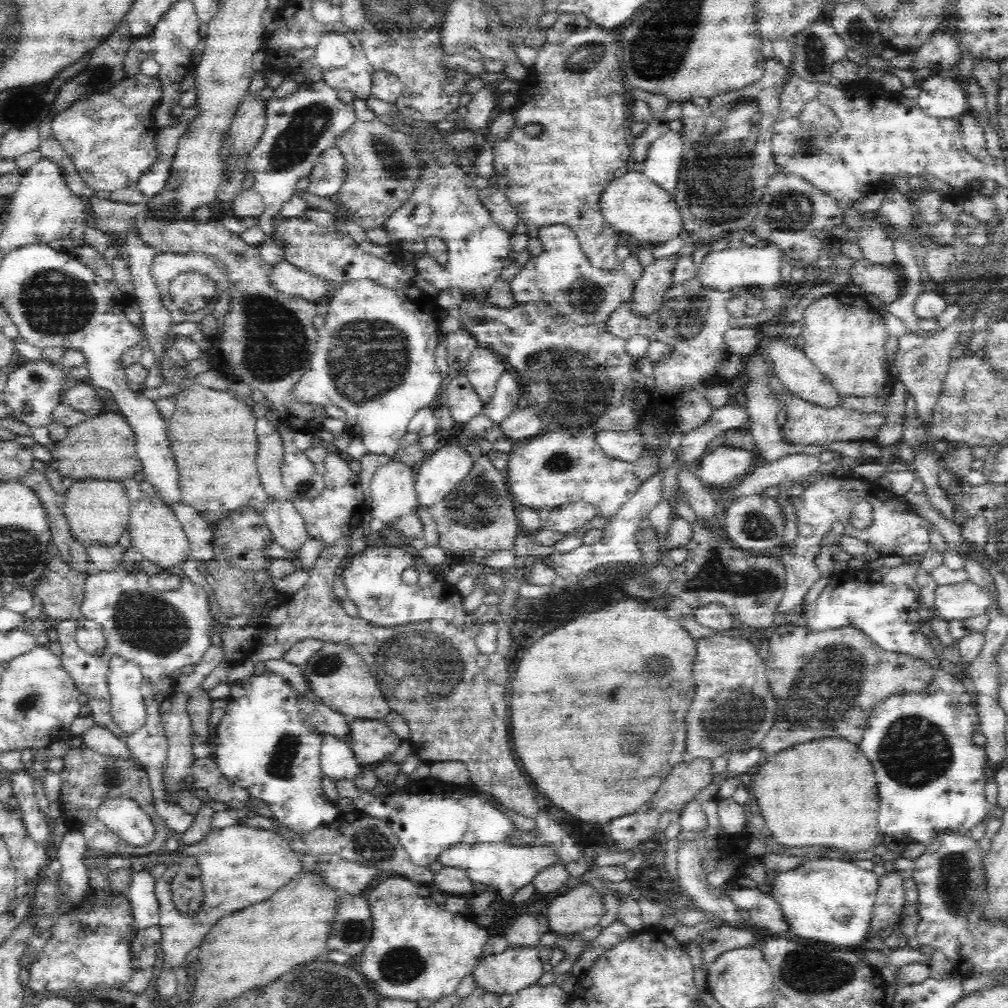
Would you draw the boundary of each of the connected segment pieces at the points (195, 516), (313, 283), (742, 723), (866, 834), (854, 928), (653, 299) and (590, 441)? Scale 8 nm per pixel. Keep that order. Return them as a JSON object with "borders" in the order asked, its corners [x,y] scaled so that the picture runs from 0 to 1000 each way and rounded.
{"borders":[[[[179,501],[172,506],[174,514],[182,523],[189,551],[198,559],[205,559],[212,554],[211,528],[198,509],[188,501]]],[[[283,256],[271,262],[268,278],[274,288],[311,301],[314,301],[321,294],[331,292],[332,288],[339,284],[339,280],[310,272],[307,268],[292,264]]],[[[711,629],[691,635],[691,648],[688,657],[688,675],[691,680],[689,691],[682,703],[679,756],[722,752],[727,746],[753,741],[768,720],[771,696],[761,674],[758,653],[752,650],[752,644],[740,633],[726,634]]],[[[815,732],[815,734],[806,734],[800,736],[800,738],[792,738],[792,740],[784,740],[768,748],[759,754],[752,766],[745,772],[740,774],[741,781],[746,788],[746,793],[754,800],[753,807],[756,808],[759,813],[759,819],[764,823],[767,829],[767,834],[771,837],[778,837],[778,839],[786,839],[786,841],[792,841],[792,839],[825,839],[825,842],[839,841],[841,845],[855,845],[855,843],[864,843],[869,835],[869,829],[872,827],[872,821],[870,818],[870,810],[872,807],[872,786],[870,783],[870,774],[866,760],[863,760],[861,752],[855,748],[855,744],[845,738],[845,736],[839,736],[837,732]]],[[[808,853],[787,863],[771,866],[766,886],[786,922],[796,931],[819,935],[831,940],[853,938],[863,929],[863,911],[870,891],[872,871],[837,853]]],[[[665,253],[661,256],[651,257],[649,262],[638,266],[638,273],[630,280],[628,293],[625,298],[625,307],[627,307],[627,311],[631,314],[642,317],[649,308],[653,306],[657,296],[659,296],[659,292],[661,292],[661,288],[665,286],[667,281],[667,264],[669,264],[669,260],[673,255],[673,253]]],[[[544,429],[528,436],[513,439],[505,450],[504,465],[501,468],[504,487],[510,500],[534,506],[547,506],[563,500],[579,497],[591,505],[591,511],[605,515],[631,490],[634,484],[633,474],[628,460],[604,454],[593,443],[587,430],[564,431],[563,429]]]]}

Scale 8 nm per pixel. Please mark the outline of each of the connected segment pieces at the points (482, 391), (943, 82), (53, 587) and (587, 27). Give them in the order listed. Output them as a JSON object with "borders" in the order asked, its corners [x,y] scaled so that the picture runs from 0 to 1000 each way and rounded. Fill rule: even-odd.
{"borders":[[[[476,343],[470,346],[464,361],[458,366],[478,400],[486,398],[500,369],[497,354]]],[[[924,73],[918,77],[914,84],[912,96],[909,98],[909,105],[913,106],[920,114],[927,117],[944,117],[949,118],[954,113],[962,109],[959,100],[957,86],[953,78],[945,75],[936,75],[933,73]]],[[[58,551],[50,554],[45,569],[31,583],[40,593],[41,613],[46,616],[80,615],[85,570],[71,566]]],[[[557,13],[555,19],[543,29],[542,34],[544,34],[544,42],[541,46],[534,49],[534,58],[531,63],[525,66],[524,73],[514,82],[515,91],[512,95],[512,101],[506,110],[509,118],[510,125],[505,130],[502,136],[491,136],[491,139],[487,143],[488,147],[488,164],[492,179],[501,178],[504,183],[501,187],[501,194],[504,197],[504,201],[508,203],[512,210],[515,212],[515,218],[517,218],[522,224],[522,230],[525,234],[525,241],[522,248],[525,250],[525,254],[534,254],[538,249],[538,241],[534,237],[534,230],[541,224],[548,223],[562,223],[571,231],[571,236],[573,241],[575,241],[575,247],[577,251],[581,253],[581,257],[585,259],[585,263],[593,268],[609,268],[617,267],[616,258],[611,254],[611,246],[613,246],[613,230],[610,229],[598,215],[596,211],[595,197],[597,192],[599,192],[599,187],[609,179],[609,171],[617,165],[621,165],[623,161],[623,156],[627,153],[627,144],[625,140],[624,130],[619,126],[619,121],[621,121],[621,98],[619,98],[619,93],[622,92],[623,86],[618,79],[618,69],[616,68],[616,63],[613,62],[613,40],[611,36],[607,36],[605,32],[601,32],[601,29],[597,28],[594,24],[587,22],[584,18],[577,16],[576,14],[565,14]],[[520,123],[536,123],[539,129],[531,136],[526,136],[520,133]]]]}

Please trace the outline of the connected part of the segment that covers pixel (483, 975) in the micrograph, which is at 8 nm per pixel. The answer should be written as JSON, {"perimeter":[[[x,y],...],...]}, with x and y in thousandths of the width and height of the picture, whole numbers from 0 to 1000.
{"perimeter":[[[503,940],[498,945],[483,947],[468,965],[473,978],[494,987],[512,987],[531,977],[544,959],[534,948],[534,941]]]}

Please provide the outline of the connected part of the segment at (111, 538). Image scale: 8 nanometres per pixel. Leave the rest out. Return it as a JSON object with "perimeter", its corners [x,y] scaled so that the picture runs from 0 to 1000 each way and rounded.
{"perimeter":[[[97,474],[72,476],[70,482],[58,490],[58,496],[69,531],[83,545],[91,541],[117,541],[126,526],[130,499],[120,478]]]}

